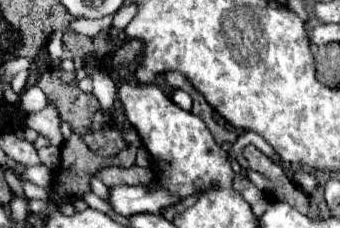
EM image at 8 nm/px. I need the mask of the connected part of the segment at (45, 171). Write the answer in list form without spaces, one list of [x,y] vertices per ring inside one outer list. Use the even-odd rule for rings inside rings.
[[[38,164],[38,166],[28,168],[24,176],[26,176],[28,180],[32,180],[34,184],[44,186],[44,188],[46,188],[46,186],[52,182],[52,170],[50,170],[48,166],[44,166],[44,164]]]

